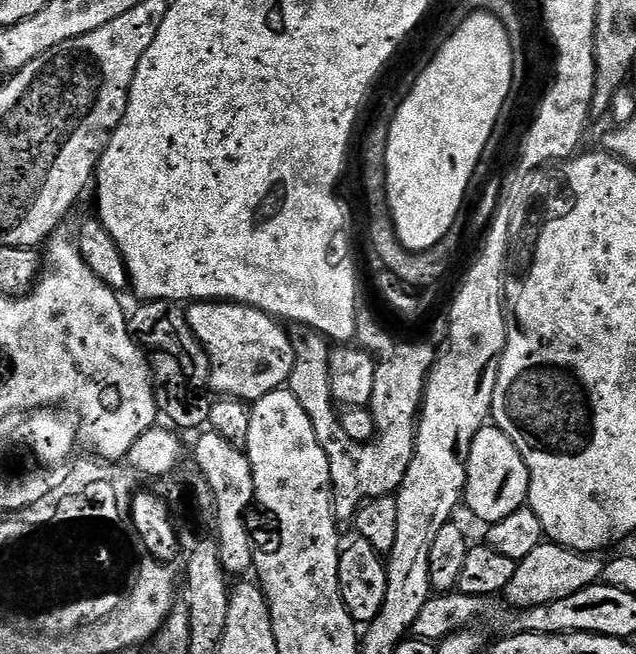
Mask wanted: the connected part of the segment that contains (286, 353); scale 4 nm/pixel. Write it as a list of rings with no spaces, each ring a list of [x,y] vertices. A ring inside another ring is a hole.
[[[219,300],[189,303],[186,315],[192,333],[208,357],[211,391],[220,392],[216,394],[224,398],[255,402],[275,388],[287,385],[294,370],[294,340],[280,329],[283,327],[273,317],[249,304]]]

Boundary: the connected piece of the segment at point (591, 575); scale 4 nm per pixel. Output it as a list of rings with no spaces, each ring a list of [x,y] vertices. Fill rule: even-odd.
[[[542,542],[526,558],[519,561],[506,589],[507,603],[517,609],[542,606],[546,602],[558,602],[558,598],[570,598],[586,586],[597,583],[604,575],[605,561],[587,552],[575,552],[561,544]]]

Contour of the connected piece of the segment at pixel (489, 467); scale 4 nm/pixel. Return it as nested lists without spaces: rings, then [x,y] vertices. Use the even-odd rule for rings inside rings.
[[[485,426],[478,430],[474,442],[470,446],[470,458],[468,459],[468,481],[464,487],[464,500],[466,508],[473,512],[480,520],[485,520],[485,525],[491,526],[502,518],[514,514],[520,508],[525,507],[528,498],[528,467],[520,451],[510,442],[506,433],[495,426]]]

